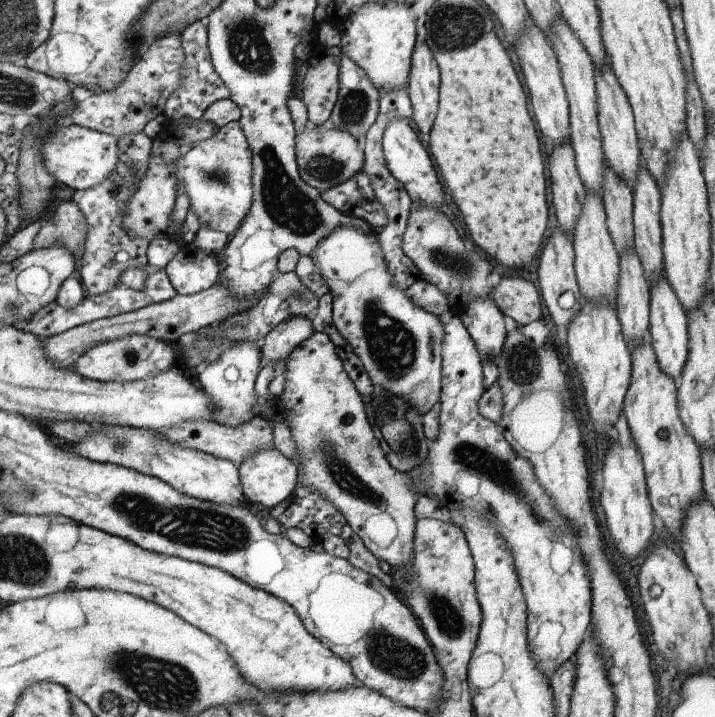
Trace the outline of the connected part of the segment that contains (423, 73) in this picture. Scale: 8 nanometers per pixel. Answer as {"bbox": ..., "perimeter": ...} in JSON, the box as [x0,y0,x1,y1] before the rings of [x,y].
{"bbox":[408,40,442,136],"perimeter":[[[426,40],[416,43],[412,54],[411,84],[408,85],[408,96],[413,107],[411,116],[420,130],[428,136],[435,122],[439,108],[439,86],[442,84],[442,72],[439,63]]]}

